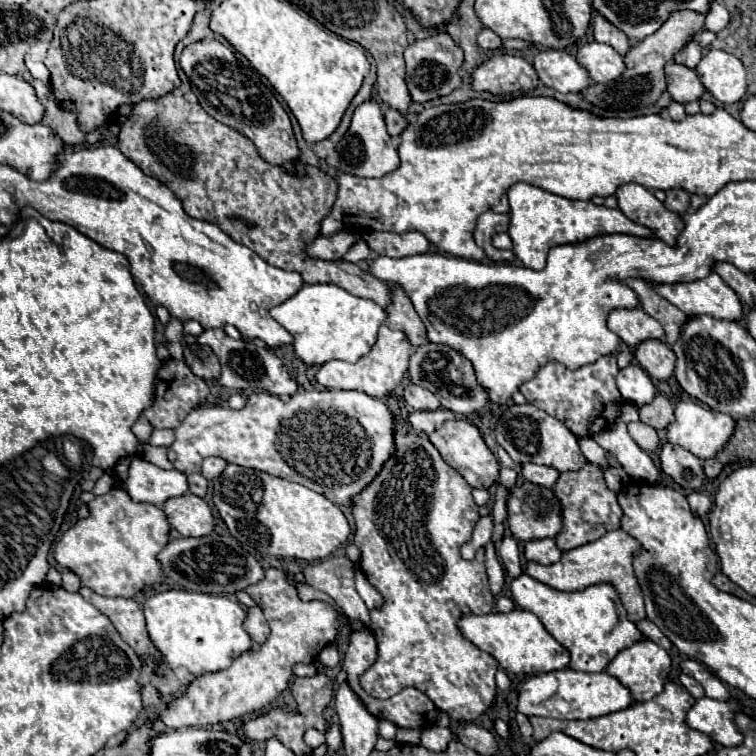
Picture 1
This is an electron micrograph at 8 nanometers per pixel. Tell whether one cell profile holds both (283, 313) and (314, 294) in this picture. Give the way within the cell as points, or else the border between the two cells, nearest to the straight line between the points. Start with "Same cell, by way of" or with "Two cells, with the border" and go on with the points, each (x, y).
Same cell, by way of (300, 305)

